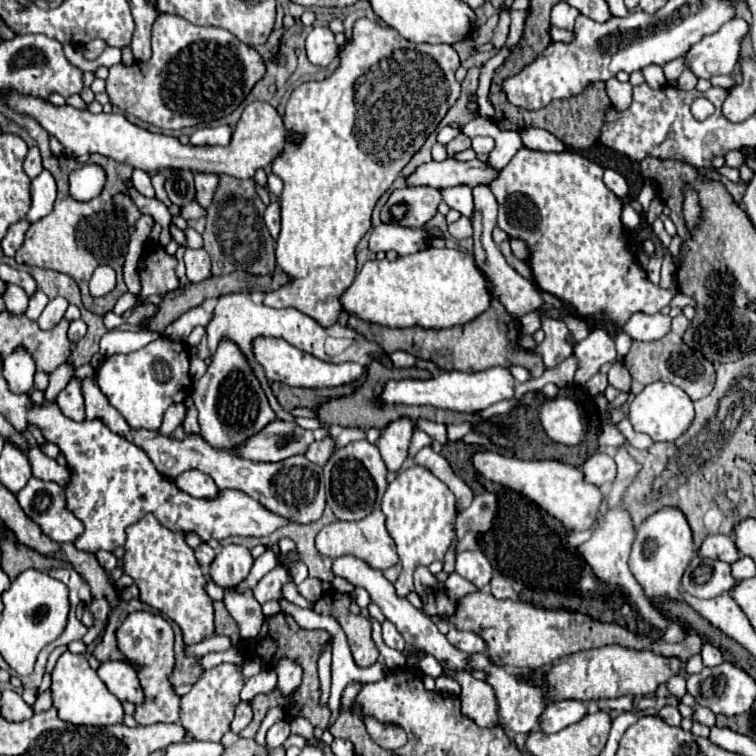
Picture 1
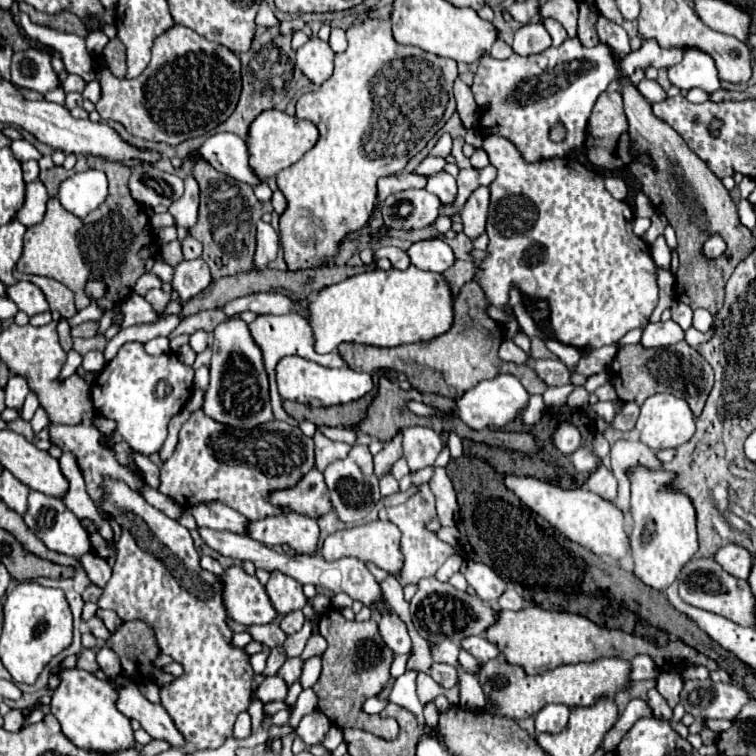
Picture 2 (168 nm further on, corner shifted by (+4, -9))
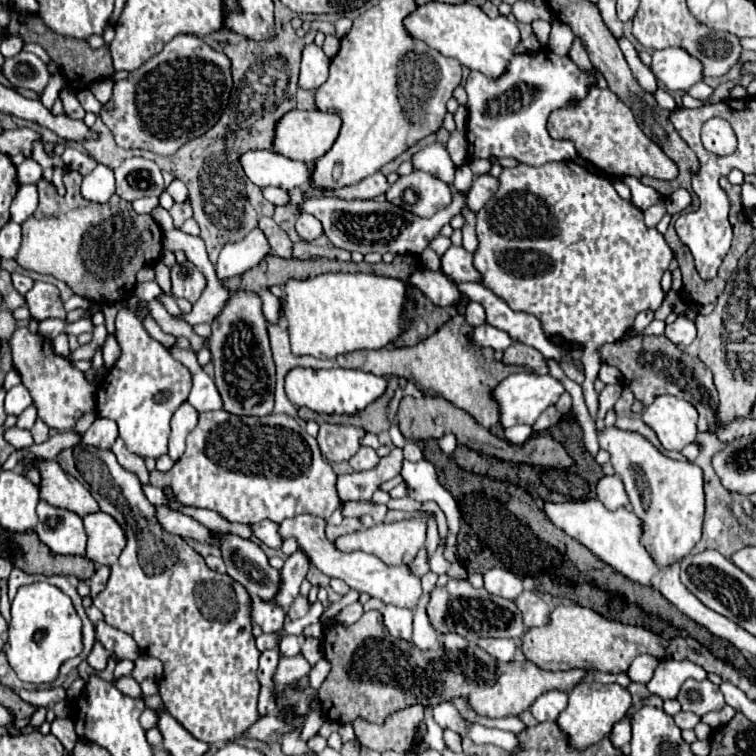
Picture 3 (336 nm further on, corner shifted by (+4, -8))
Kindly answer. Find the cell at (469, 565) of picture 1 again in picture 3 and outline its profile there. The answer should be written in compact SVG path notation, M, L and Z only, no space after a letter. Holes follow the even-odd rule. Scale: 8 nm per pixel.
M492 568L484 574L484 584L490 594L502 596L502 598L518 598L522 594L522 580L504 568Z

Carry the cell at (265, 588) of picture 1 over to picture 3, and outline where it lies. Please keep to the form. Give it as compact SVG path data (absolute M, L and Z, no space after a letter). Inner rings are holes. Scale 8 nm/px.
M300 548L284 562L284 568L280 570L282 586L280 586L280 592L278 592L276 600L274 600L280 608L288 608L294 602L294 598L298 596L300 584L306 578L310 566L312 566L310 558Z

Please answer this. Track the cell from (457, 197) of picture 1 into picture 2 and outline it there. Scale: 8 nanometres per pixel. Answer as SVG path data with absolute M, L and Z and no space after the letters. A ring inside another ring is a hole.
M444 171L434 173L428 177L426 191L434 193L442 205L450 205L450 201L454 201L456 197L456 179Z

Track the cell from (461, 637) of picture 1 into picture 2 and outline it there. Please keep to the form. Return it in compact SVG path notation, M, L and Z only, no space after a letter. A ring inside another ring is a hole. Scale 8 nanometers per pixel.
M466 637L466 641L460 641L460 649L466 649L468 653L472 653L480 663L492 661L500 655L500 651L484 637Z

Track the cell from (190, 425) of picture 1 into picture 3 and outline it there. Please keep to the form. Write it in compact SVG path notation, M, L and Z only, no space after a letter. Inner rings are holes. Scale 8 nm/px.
M226 410L202 412L198 426L186 438L186 452L174 464L174 468L164 474L153 470L149 478L152 486L170 486L176 498L194 508L208 508L218 512L228 522L254 524L258 520L282 522L284 518L298 514L314 514L324 520L342 504L336 492L336 472L330 462L322 458L316 438L312 438L298 422L286 414L256 416L234 416Z

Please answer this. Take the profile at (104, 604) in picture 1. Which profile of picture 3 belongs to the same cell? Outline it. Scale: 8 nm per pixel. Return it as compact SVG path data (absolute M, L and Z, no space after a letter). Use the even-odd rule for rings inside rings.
M96 622L96 640L120 660L136 660L140 656L134 638L126 632L120 632L106 622Z

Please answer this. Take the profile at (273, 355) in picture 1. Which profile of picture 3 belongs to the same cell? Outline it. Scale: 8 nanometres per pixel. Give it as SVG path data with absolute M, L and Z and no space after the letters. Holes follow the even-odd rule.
M294 368L286 376L286 394L296 406L306 406L320 414L356 414L372 404L376 398L386 392L388 380L382 376L374 376L362 370L310 370L310 368Z

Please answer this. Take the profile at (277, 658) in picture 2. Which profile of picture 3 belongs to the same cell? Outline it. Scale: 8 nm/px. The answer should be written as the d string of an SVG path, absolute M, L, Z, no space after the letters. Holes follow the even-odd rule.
M295 635L283 637L280 640L278 647L280 658L294 656L301 651L299 639Z

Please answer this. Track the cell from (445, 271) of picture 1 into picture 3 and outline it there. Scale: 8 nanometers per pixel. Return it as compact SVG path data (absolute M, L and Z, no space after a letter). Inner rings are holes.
M320 274L306 280L288 280L284 284L284 298L280 298L284 318L288 322L288 334L294 356L316 356L316 358L336 358L338 354L352 350L378 350L398 336L400 332L400 312L404 314L410 302L406 286L400 280L376 276L376 274Z

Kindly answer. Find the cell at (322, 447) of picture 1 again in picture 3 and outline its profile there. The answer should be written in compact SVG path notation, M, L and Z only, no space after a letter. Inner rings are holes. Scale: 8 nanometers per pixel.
M320 424L318 446L330 462L344 462L358 452L360 440L364 438L364 434L366 430L358 426Z

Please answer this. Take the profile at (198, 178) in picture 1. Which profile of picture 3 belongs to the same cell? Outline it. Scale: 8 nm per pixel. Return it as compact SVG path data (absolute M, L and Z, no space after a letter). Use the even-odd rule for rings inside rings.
M174 204L170 208L170 216L174 220L174 228L180 228L188 218L192 218L192 208L190 204Z

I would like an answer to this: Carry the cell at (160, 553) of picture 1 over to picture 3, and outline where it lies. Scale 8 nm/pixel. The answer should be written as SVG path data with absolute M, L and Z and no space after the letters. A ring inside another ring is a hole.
M74 446L64 448L56 456L62 470L82 484L86 484L92 496L98 500L102 512L110 514L120 522L128 536L128 544L122 550L118 562L112 566L110 580L94 598L94 606L104 614L104 620L130 634L136 644L148 654L164 664L164 674L160 680L160 696L168 712L198 740L216 744L216 742L232 742L256 722L256 704L260 682L256 678L260 650L254 644L252 636L252 620L250 620L250 594L242 584L238 584L228 574L218 574L210 570L204 558L192 550L184 538L170 536L164 532L154 518L154 508L146 500L140 480L136 474L124 470L112 450L100 450L96 446ZM206 616L234 616L232 620L208 620Z

